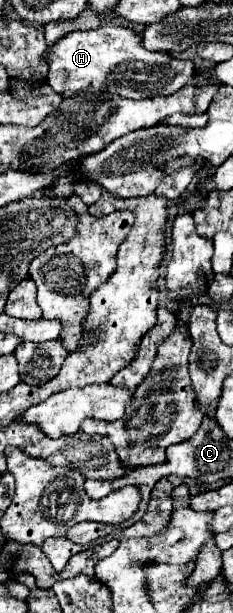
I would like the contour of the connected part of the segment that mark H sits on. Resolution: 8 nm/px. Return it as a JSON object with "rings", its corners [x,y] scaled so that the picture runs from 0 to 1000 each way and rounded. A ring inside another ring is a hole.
{"rings":[[[451,39],[416,49],[296,52],[202,78],[210,101],[202,137],[270,157],[330,150],[459,147],[519,160],[605,163],[639,157],[725,157],[785,144],[828,127],[828,101],[760,98],[725,88],[639,85],[605,75],[605,59],[554,46]]]}

